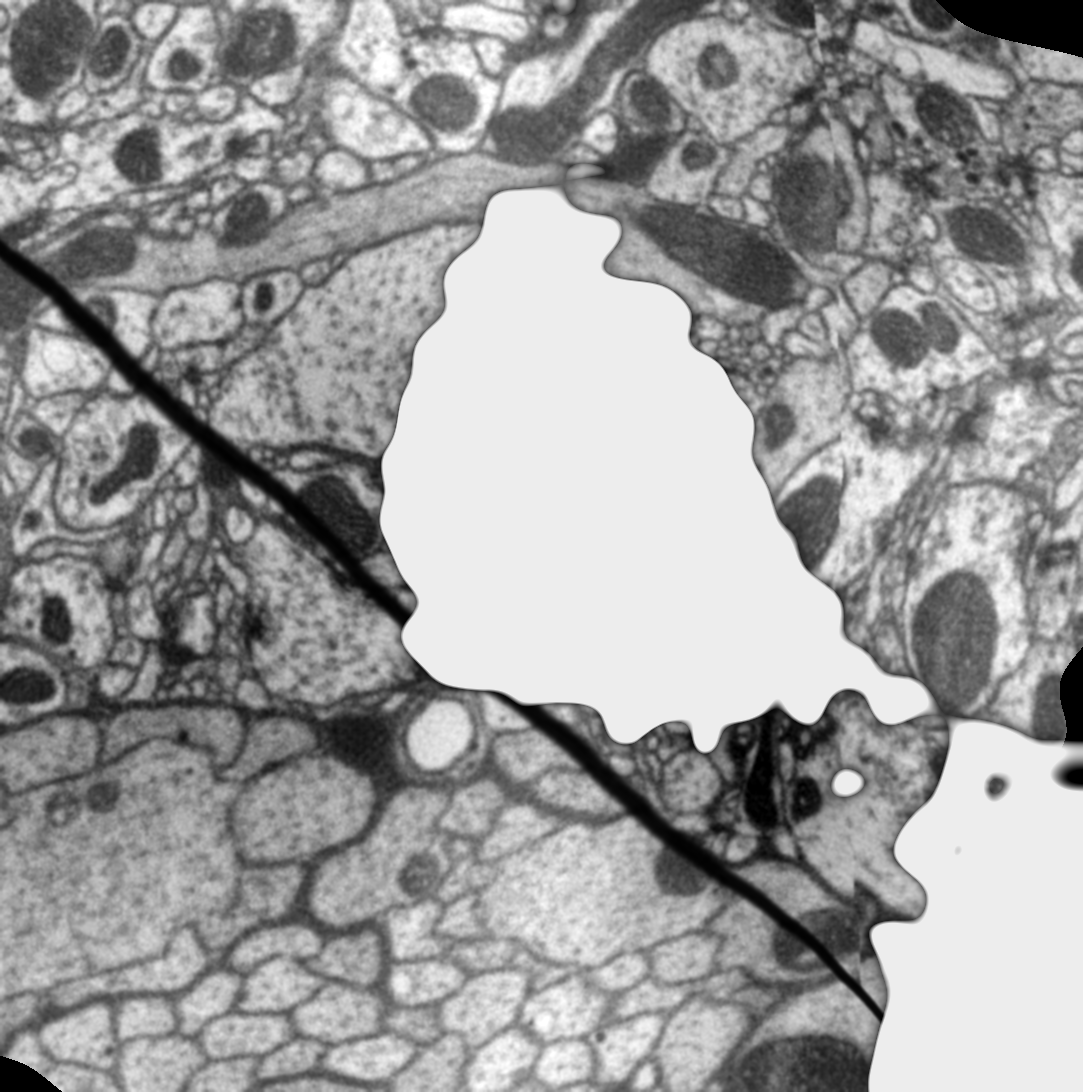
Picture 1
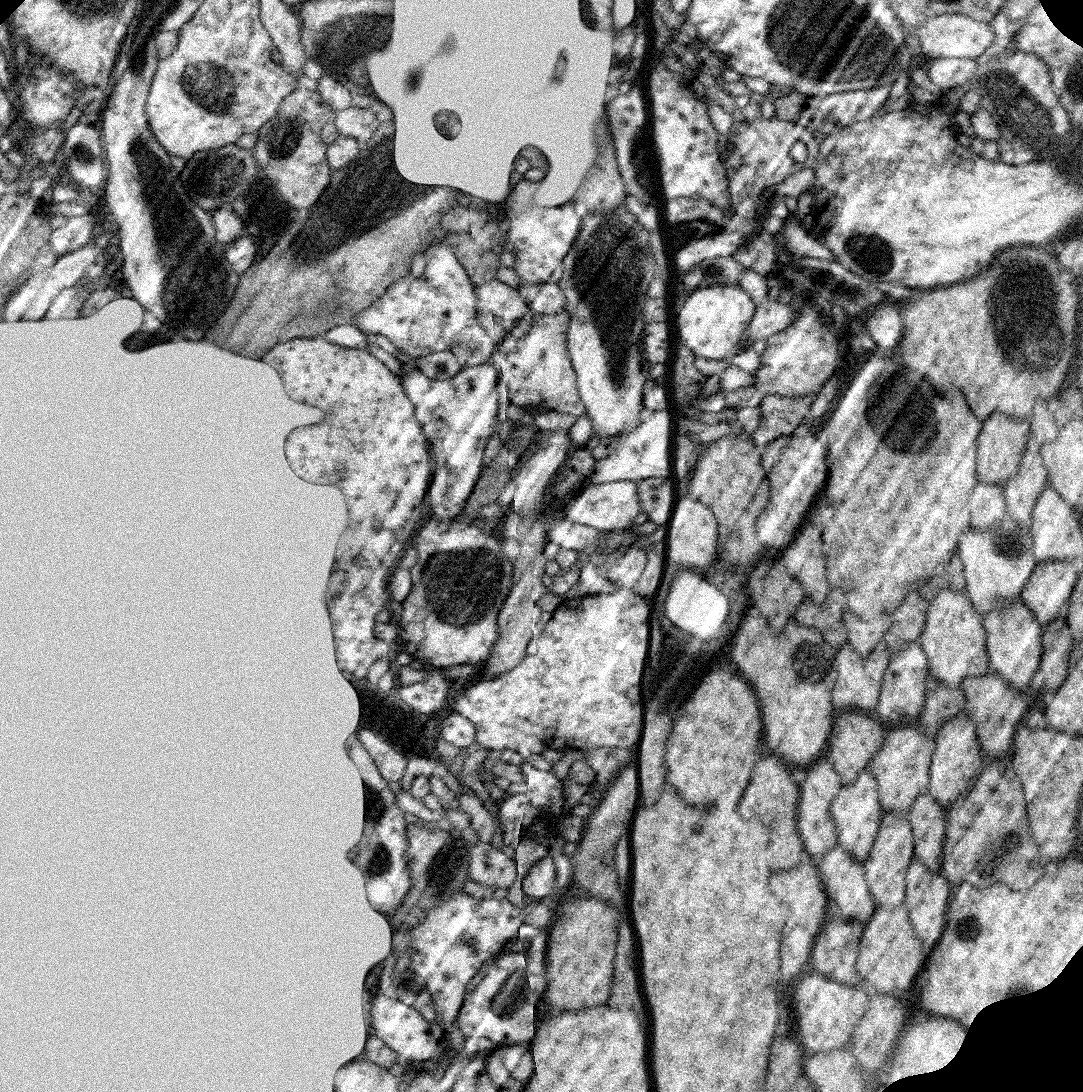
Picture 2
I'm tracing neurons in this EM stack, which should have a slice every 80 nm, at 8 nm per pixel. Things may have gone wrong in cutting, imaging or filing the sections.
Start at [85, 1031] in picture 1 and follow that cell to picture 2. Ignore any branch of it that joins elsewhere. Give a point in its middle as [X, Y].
[829, 1010]

